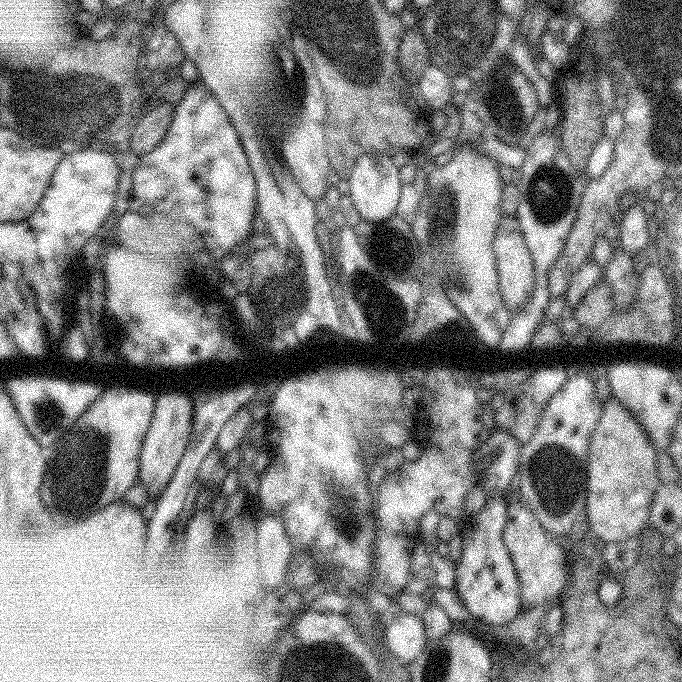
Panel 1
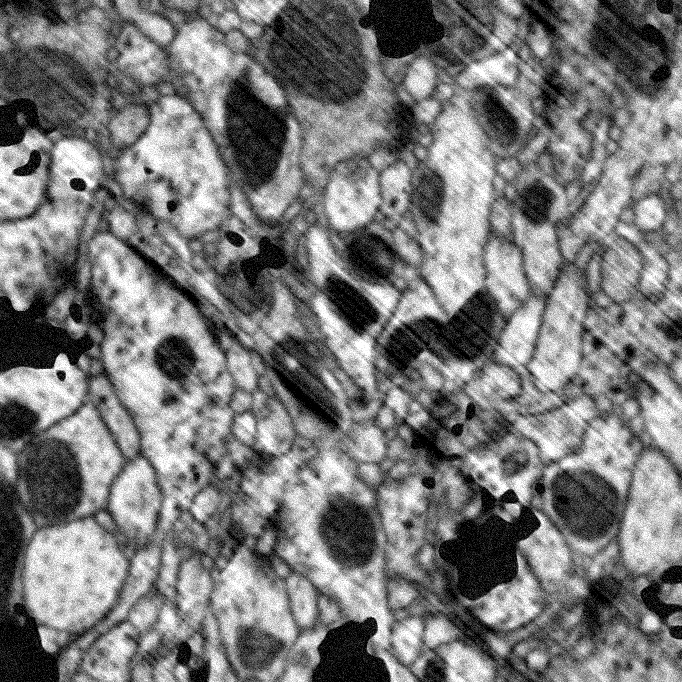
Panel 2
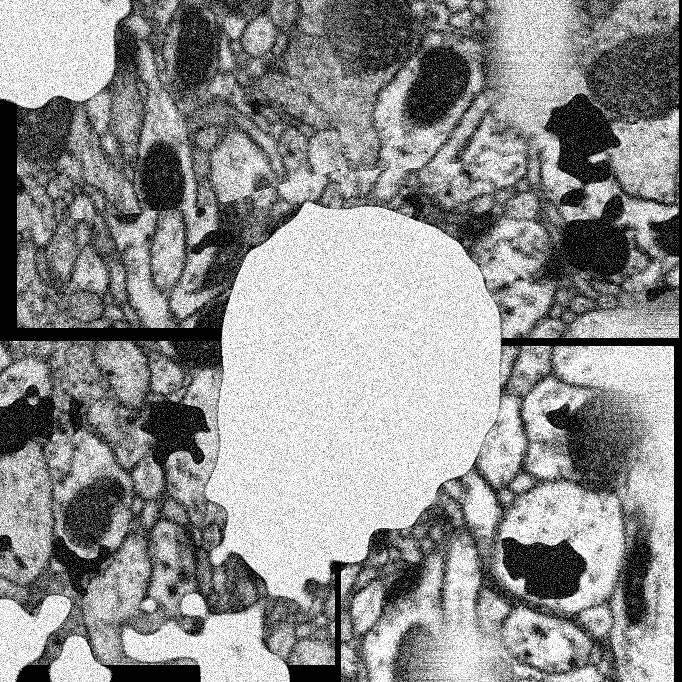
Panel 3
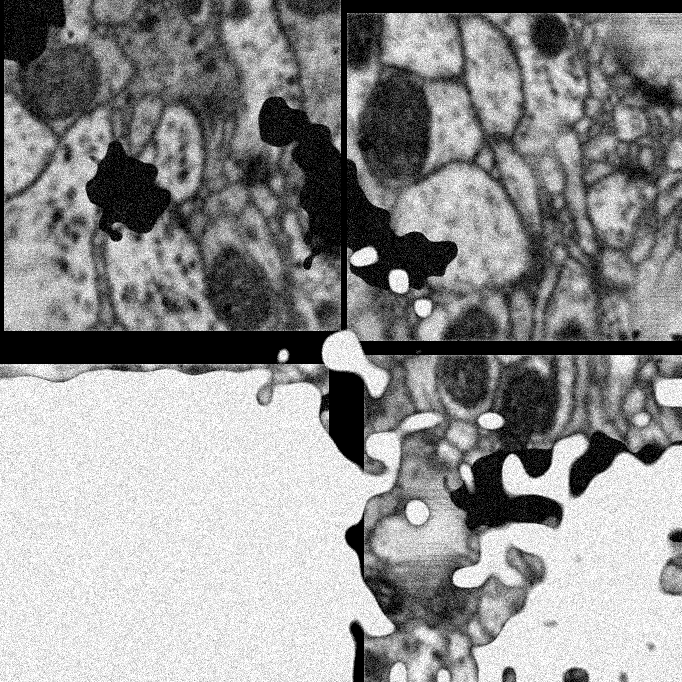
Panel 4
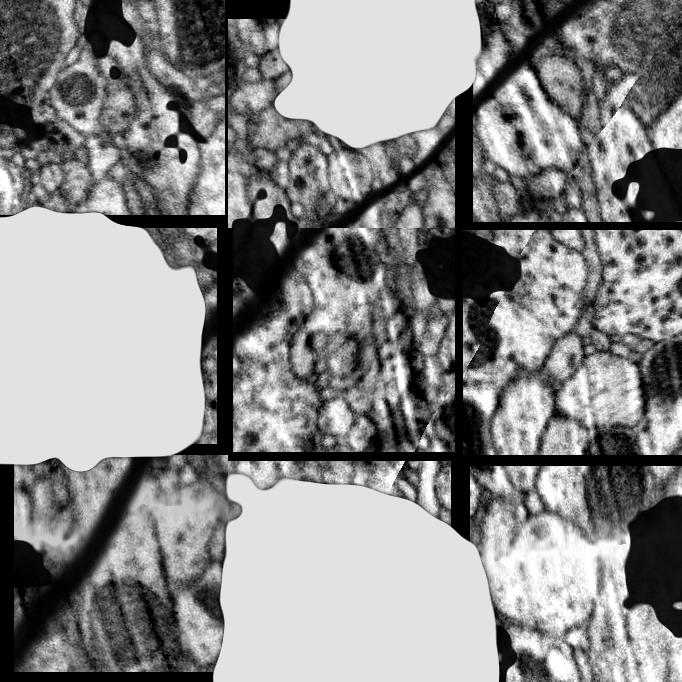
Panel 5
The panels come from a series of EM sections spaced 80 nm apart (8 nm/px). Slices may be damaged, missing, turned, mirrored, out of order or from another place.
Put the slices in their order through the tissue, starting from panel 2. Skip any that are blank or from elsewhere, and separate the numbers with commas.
2, 1, 3, 5, 4

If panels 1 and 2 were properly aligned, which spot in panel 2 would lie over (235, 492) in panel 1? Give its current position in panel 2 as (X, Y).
(221, 555)

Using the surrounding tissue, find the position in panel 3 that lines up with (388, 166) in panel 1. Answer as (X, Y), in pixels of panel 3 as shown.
(321, 140)

